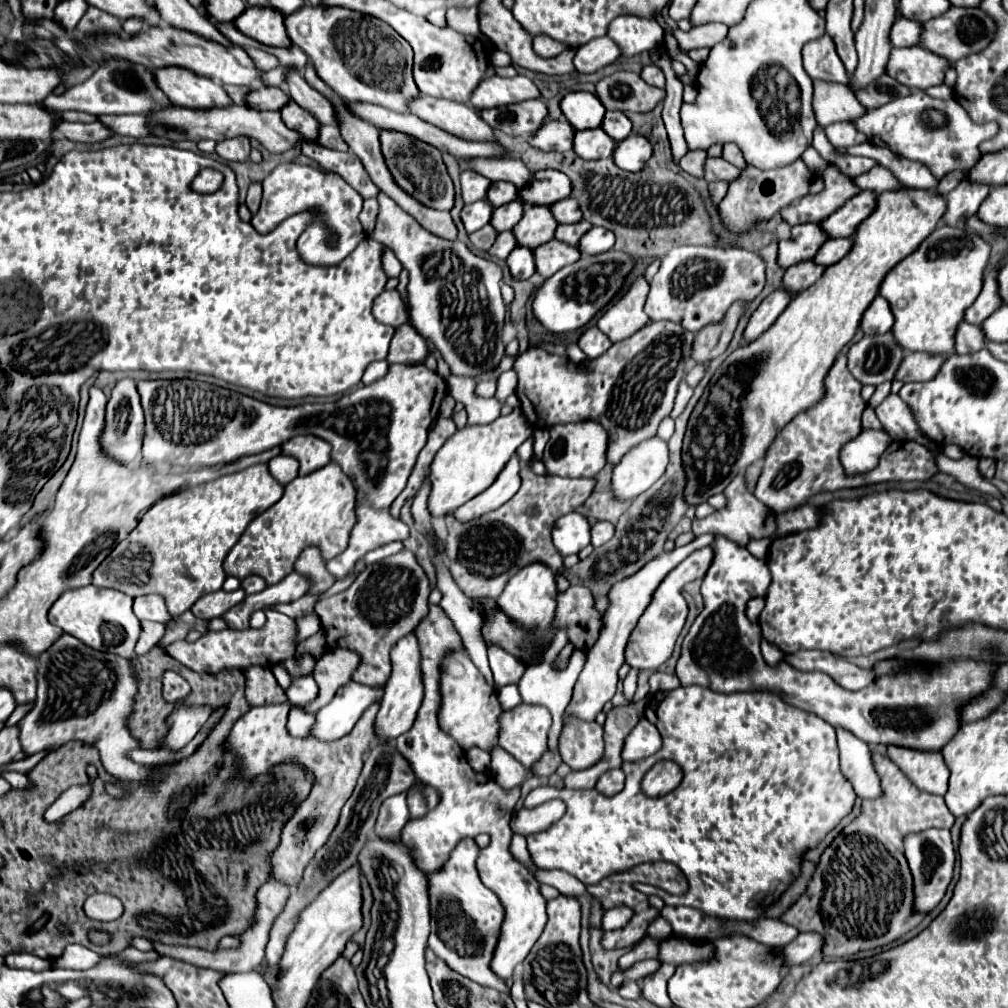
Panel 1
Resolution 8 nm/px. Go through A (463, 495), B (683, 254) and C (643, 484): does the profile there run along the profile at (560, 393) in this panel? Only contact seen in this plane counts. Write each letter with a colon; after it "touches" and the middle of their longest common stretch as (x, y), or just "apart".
A: touches (525, 418)
B: touches (674, 321)
C: touches (632, 448)

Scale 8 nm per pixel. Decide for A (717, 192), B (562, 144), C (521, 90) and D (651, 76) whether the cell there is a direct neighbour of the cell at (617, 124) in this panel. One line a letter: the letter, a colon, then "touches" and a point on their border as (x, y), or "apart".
A: apart
B: apart
C: apart
D: apart

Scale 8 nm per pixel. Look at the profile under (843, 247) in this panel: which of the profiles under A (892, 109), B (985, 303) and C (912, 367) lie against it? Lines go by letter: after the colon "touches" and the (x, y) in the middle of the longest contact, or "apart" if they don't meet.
A: apart
B: apart
C: apart

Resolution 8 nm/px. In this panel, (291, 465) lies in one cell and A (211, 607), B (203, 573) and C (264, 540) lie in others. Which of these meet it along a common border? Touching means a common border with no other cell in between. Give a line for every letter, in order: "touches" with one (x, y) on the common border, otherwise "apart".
A: apart
B: touches (273, 476)
C: touches (291, 480)

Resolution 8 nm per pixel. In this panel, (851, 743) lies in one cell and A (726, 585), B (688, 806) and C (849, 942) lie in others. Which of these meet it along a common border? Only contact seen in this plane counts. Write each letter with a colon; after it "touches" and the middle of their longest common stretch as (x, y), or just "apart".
A: touches (853, 734)
B: touches (840, 767)
C: touches (878, 778)

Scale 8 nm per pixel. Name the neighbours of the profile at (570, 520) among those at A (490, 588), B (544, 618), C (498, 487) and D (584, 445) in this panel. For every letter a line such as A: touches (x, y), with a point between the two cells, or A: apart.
A: touches (551, 533)
B: apart
C: apart
D: apart

